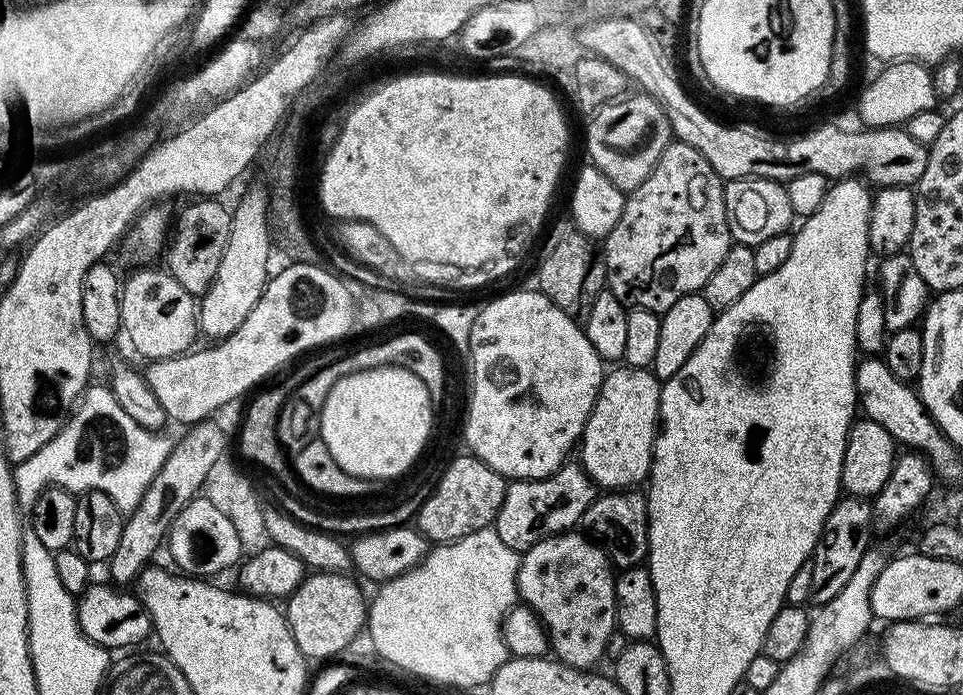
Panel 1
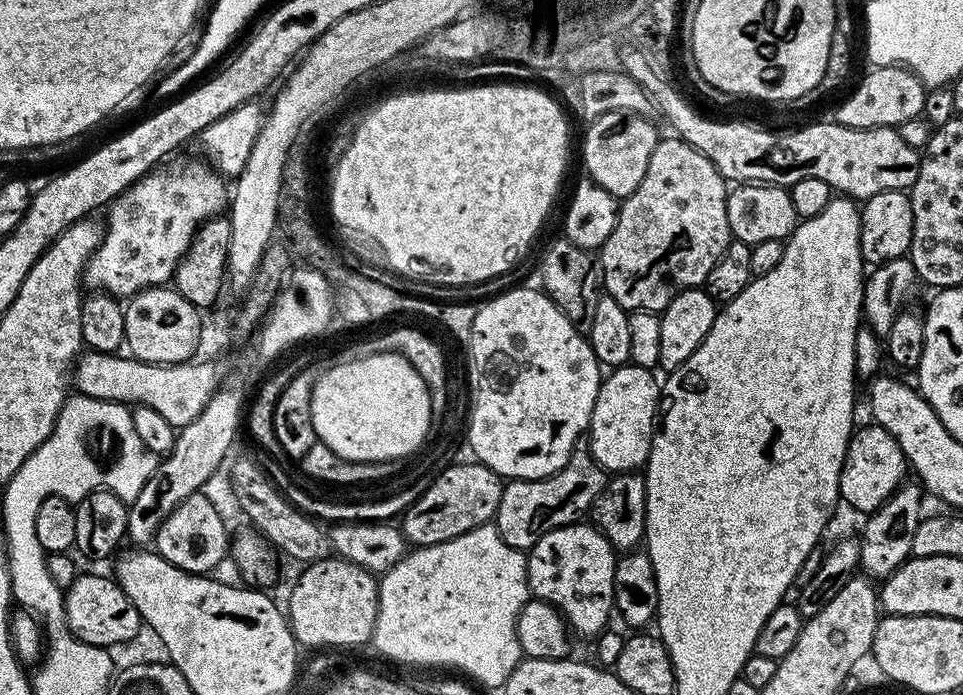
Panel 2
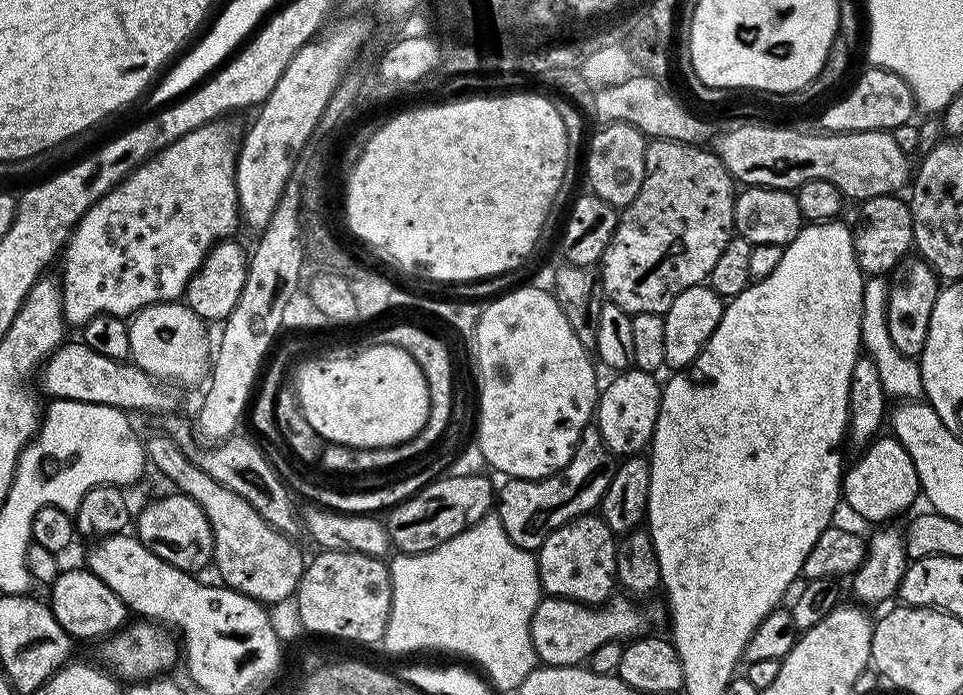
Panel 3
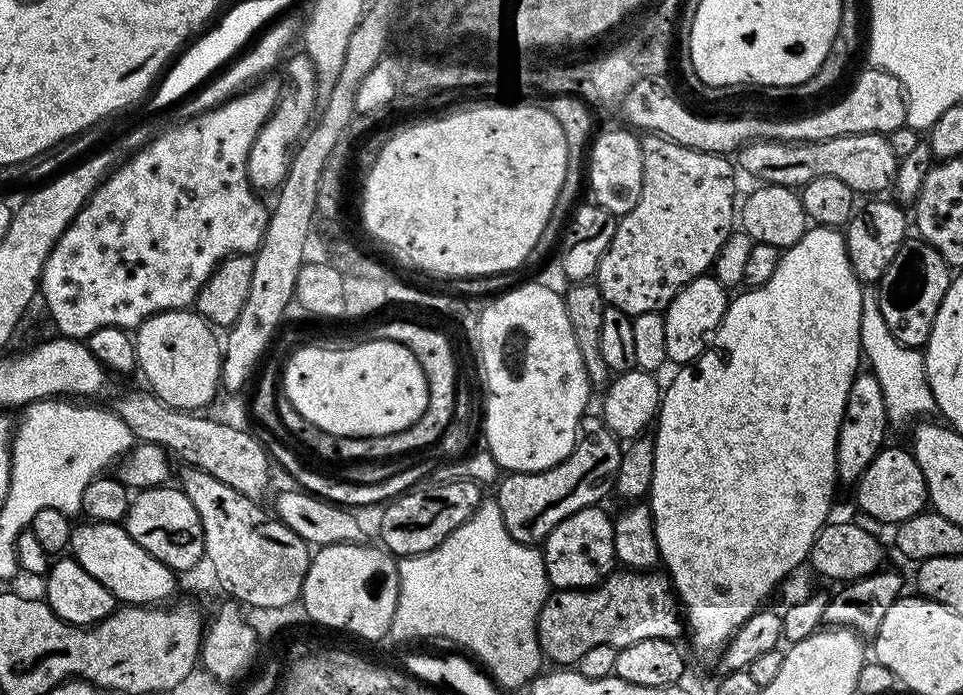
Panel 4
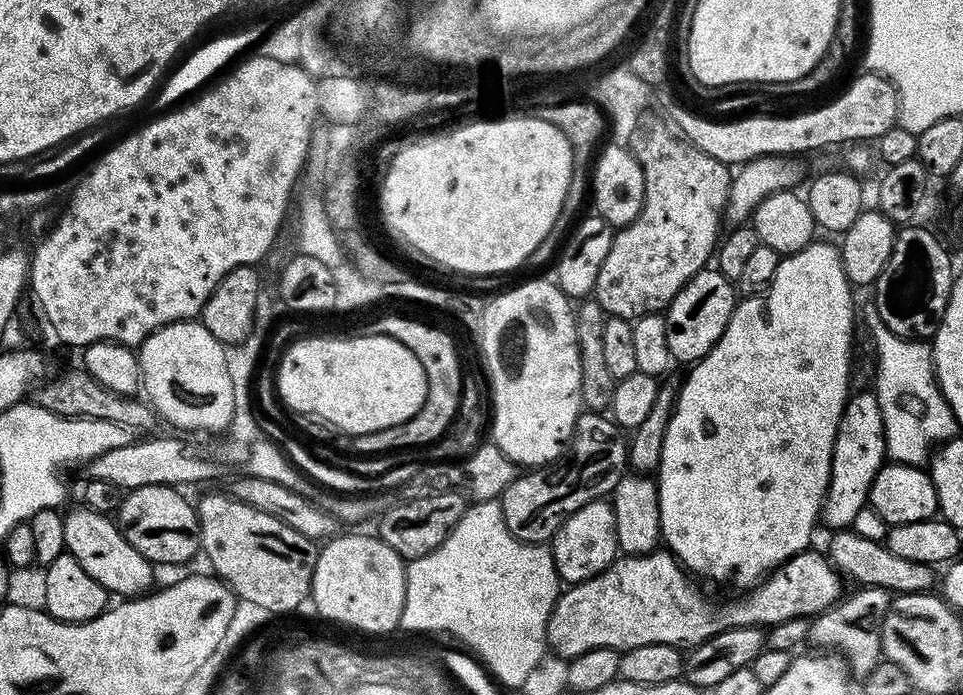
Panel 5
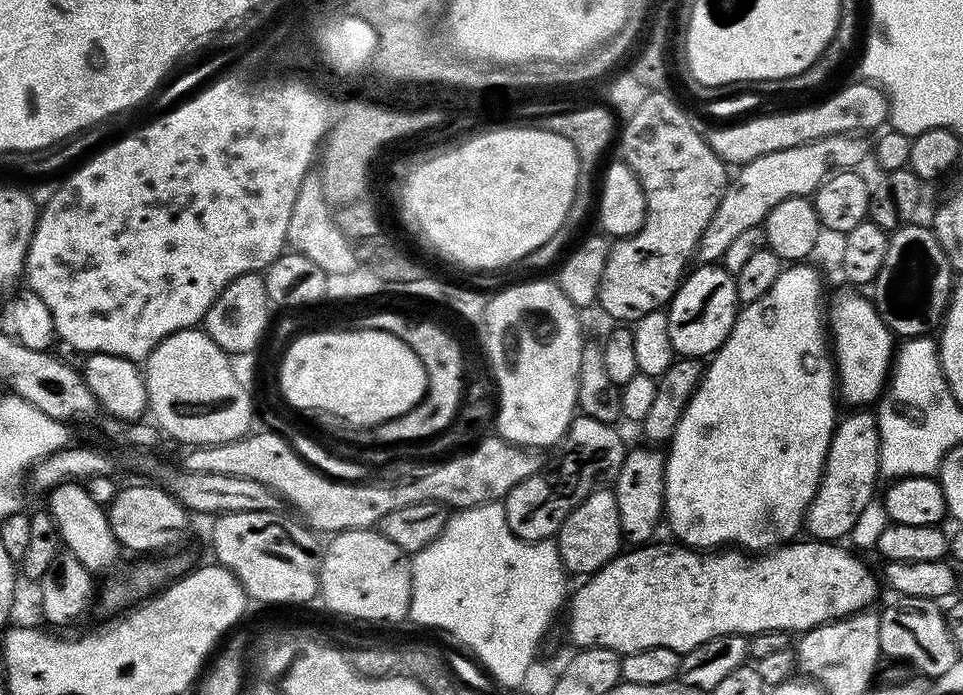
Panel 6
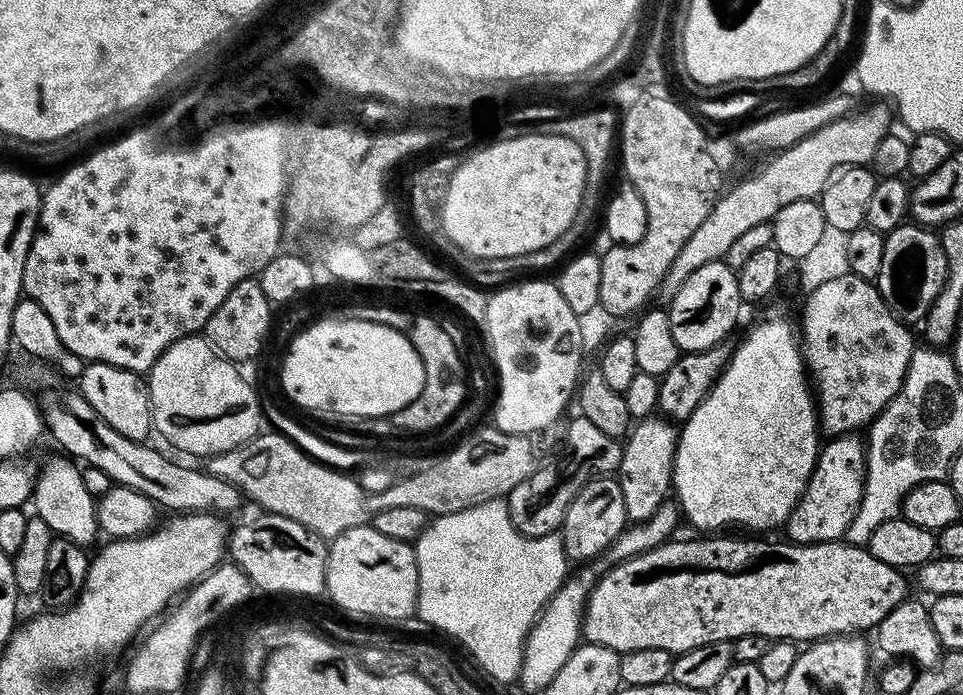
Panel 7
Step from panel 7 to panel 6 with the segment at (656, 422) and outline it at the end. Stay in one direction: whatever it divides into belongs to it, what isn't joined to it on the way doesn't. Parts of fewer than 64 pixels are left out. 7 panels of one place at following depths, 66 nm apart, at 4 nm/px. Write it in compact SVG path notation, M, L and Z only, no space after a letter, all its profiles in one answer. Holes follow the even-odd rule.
M652 446L636 448L625 455L622 470L618 470L614 491L618 498L618 522L622 522L624 540L632 546L643 546L653 539L656 527L662 524L664 510L664 462L663 451Z

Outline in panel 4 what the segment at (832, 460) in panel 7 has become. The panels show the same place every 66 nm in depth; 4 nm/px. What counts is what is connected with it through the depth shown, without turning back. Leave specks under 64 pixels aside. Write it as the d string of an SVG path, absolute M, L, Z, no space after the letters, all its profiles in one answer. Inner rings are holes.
M861 371L852 380L850 394L846 398L844 420L840 423L840 433L836 443L836 471L841 481L855 482L870 466L872 459L885 447L884 435L888 432L890 421L886 410L886 398L882 398L882 386L871 371Z

